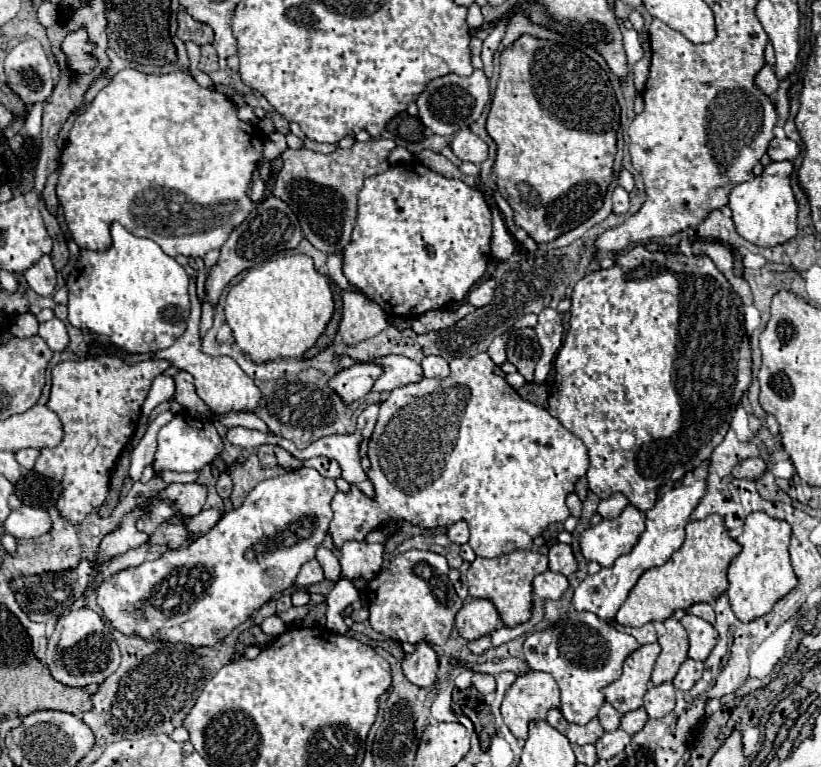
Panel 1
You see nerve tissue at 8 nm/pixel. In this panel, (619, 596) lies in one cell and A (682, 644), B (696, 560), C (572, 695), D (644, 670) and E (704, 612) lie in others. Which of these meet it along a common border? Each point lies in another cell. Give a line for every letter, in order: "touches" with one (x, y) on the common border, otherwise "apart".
A: apart
B: touches (653, 567)
C: touches (592, 613)
D: apart
E: apart

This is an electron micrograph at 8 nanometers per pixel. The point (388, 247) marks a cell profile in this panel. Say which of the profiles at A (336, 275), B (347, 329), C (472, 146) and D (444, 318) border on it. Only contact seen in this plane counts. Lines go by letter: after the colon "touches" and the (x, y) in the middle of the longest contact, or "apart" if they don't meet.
A: touches (343, 271)
B: touches (372, 301)
C: apart
D: touches (429, 311)

